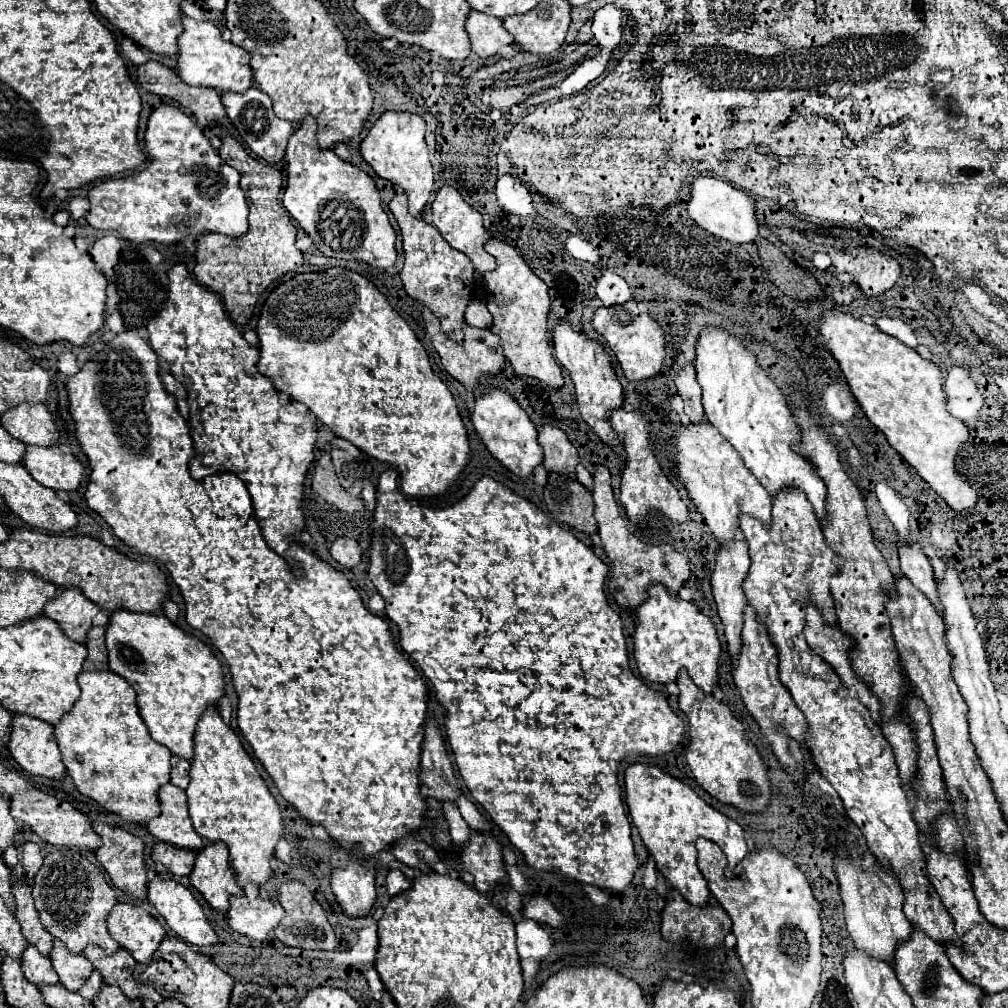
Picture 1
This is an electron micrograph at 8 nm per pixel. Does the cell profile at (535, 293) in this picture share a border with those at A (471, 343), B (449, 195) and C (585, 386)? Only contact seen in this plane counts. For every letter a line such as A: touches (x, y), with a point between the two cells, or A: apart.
A: touches (499, 343)
B: touches (491, 256)
C: touches (554, 354)

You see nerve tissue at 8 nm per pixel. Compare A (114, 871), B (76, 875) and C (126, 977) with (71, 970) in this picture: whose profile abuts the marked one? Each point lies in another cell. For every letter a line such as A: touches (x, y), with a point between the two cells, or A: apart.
A: apart
B: touches (66, 947)
C: touches (88, 959)

